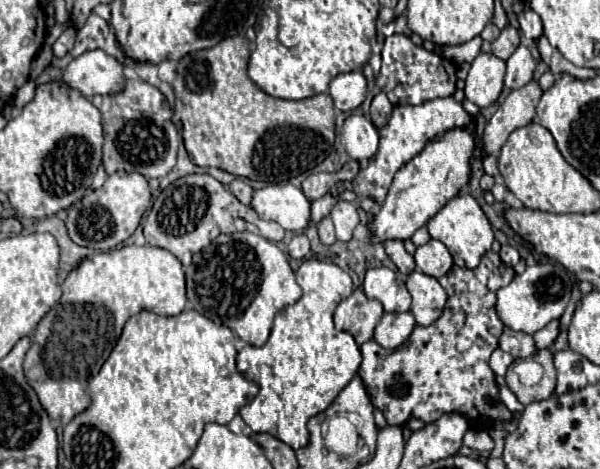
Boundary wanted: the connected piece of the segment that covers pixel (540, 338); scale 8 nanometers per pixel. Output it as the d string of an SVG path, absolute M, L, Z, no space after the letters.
M554 319L554 321L550 321L550 325L546 325L544 329L540 329L538 333L534 333L536 347L538 347L538 349L548 349L548 347L552 347L554 339L558 337L558 333L560 333L560 319Z

